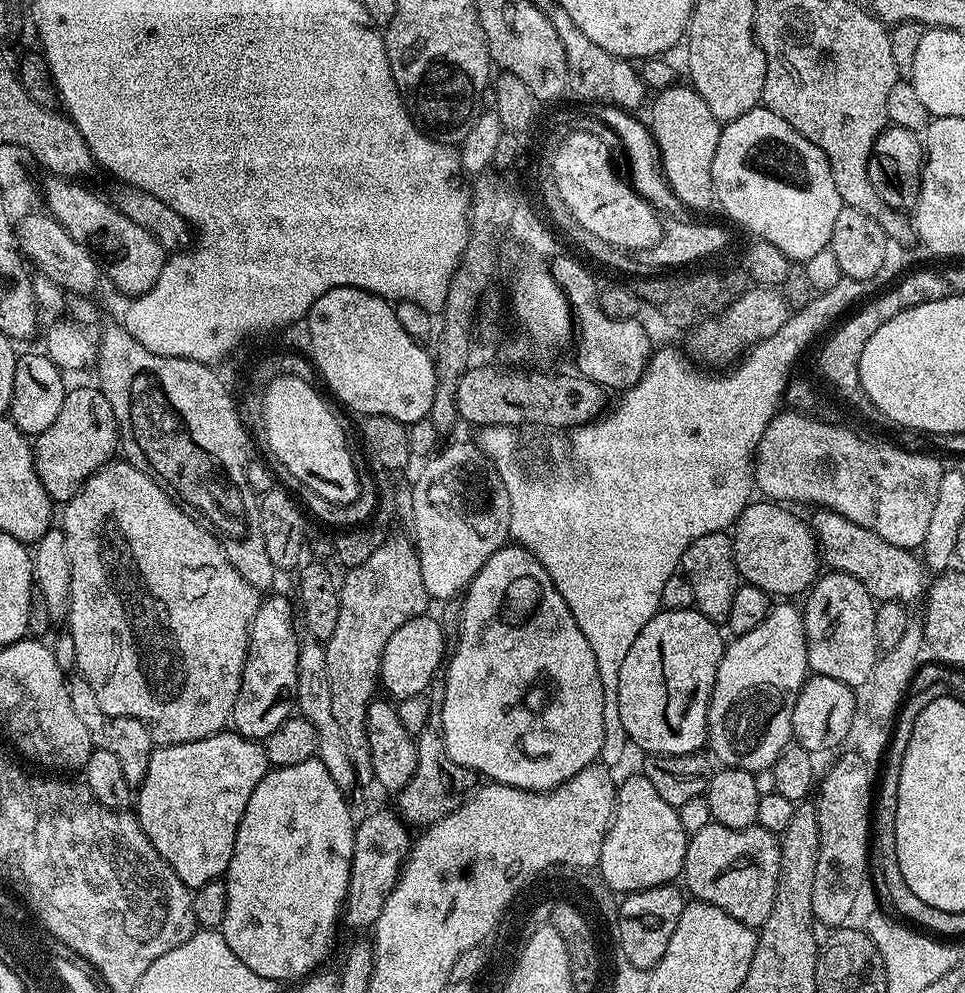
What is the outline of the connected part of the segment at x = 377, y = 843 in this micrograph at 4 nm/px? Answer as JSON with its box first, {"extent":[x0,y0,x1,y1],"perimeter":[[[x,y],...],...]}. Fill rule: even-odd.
{"extent":[342,811,410,929],"perimeter":[[[395,811],[392,812],[372,812],[356,824],[348,899],[344,901],[342,913],[343,927],[371,929],[400,877],[400,869],[410,851],[410,836],[408,840],[409,829],[405,821]]]}

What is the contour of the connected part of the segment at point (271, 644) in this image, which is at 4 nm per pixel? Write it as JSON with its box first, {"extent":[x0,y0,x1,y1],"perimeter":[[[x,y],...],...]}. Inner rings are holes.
{"extent":[230,596,301,742],"perimeter":[[[272,596],[269,598],[261,599],[260,609],[254,614],[252,625],[248,631],[248,653],[246,654],[246,662],[242,670],[242,682],[238,690],[238,698],[234,702],[234,710],[232,711],[232,718],[230,721],[231,727],[239,732],[241,736],[245,736],[247,740],[254,740],[257,742],[267,741],[270,734],[274,734],[274,730],[278,730],[278,726],[282,726],[282,722],[293,715],[294,705],[296,703],[296,691],[298,690],[298,654],[300,653],[301,637],[296,636],[296,620],[292,617],[292,604],[284,596]]]}

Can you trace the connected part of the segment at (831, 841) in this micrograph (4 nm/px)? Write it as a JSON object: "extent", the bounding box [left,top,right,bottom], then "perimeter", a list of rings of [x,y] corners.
{"extent":[812,750,874,926],"perimeter":[[[848,750],[845,756],[840,756],[828,768],[828,773],[823,773],[822,779],[818,784],[818,795],[815,797],[816,813],[818,814],[818,822],[820,823],[820,849],[818,850],[818,866],[814,870],[814,898],[812,899],[812,915],[817,921],[820,920],[824,924],[832,924],[831,926],[844,926],[849,923],[849,909],[853,909],[852,899],[856,895],[856,887],[860,884],[860,877],[863,877],[863,869],[870,866],[870,829],[872,826],[872,810],[874,807],[874,772],[864,759],[857,756],[855,751]]]}

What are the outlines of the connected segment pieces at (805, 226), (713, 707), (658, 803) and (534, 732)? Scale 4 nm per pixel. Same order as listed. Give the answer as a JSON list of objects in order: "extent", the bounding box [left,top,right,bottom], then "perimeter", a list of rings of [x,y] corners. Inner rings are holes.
[{"extent":[712,106,842,262],"perimeter":[[[757,106],[752,108],[746,114],[742,114],[742,118],[734,118],[721,127],[718,146],[714,150],[712,187],[714,189],[715,203],[724,207],[725,214],[734,223],[741,224],[748,232],[753,232],[753,237],[770,242],[770,246],[778,246],[778,250],[782,250],[782,254],[786,254],[789,261],[803,262],[814,258],[814,254],[818,254],[818,250],[829,247],[832,243],[834,222],[838,219],[838,210],[842,207],[842,201],[838,194],[838,186],[834,186],[834,178],[832,177],[828,160],[822,154],[822,150],[818,150],[818,146],[814,146],[814,142],[810,142],[805,136],[798,134],[798,130],[794,130],[794,126],[790,126],[785,120],[778,118],[778,114],[774,114],[766,107]]]},{"extent":[708,603,810,774],"perimeter":[[[777,603],[762,626],[754,626],[750,634],[735,637],[725,647],[708,703],[708,744],[721,765],[755,774],[771,768],[785,746],[793,743],[794,702],[810,669],[804,613],[792,604]]]},{"extent":[598,774,689,894],"perimeter":[[[642,774],[628,776],[619,781],[616,790],[616,811],[612,813],[612,825],[608,827],[606,838],[602,842],[602,854],[598,865],[598,876],[617,894],[641,892],[659,884],[670,884],[684,871],[684,859],[687,854],[689,833],[682,830],[680,813],[672,807],[658,790],[654,790],[654,782]]]},{"extent":[439,542,606,792],"perimeter":[[[509,542],[503,548],[499,548],[482,570],[473,578],[463,593],[464,608],[460,613],[460,630],[456,644],[456,653],[451,653],[446,664],[448,677],[444,680],[444,705],[439,705],[440,728],[444,752],[448,755],[453,765],[469,768],[472,772],[481,772],[488,776],[489,781],[498,784],[509,784],[515,788],[521,788],[527,792],[548,792],[551,788],[562,786],[574,774],[586,770],[592,764],[600,760],[600,751],[604,741],[606,722],[603,721],[604,691],[602,690],[602,678],[598,674],[598,662],[594,658],[594,650],[590,650],[590,642],[586,642],[586,634],[574,622],[574,614],[570,614],[570,606],[566,606],[566,598],[558,594],[550,574],[542,566],[540,559],[528,548],[516,542]]]}]

